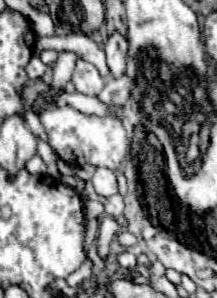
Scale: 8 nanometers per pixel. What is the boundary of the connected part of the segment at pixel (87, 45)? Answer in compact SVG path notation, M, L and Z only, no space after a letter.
M66 34L66 36L36 38L34 54L40 54L46 48L52 48L56 52L72 50L80 58L86 58L90 64L94 64L98 68L98 72L102 74L102 78L112 78L110 68L106 66L106 54L104 54L104 50L90 36L84 36L84 34Z

